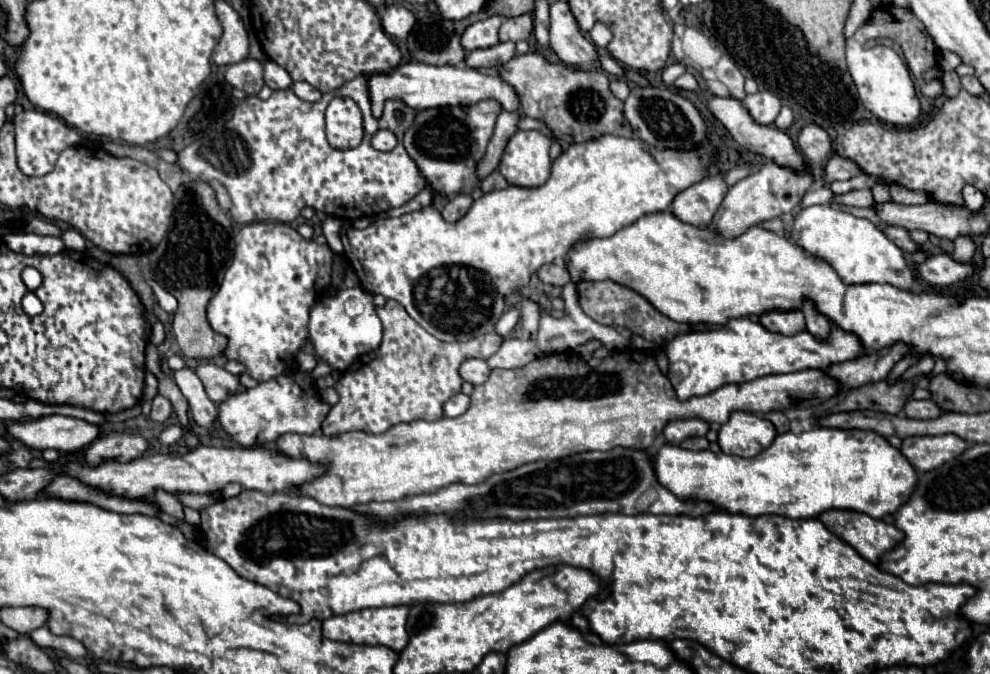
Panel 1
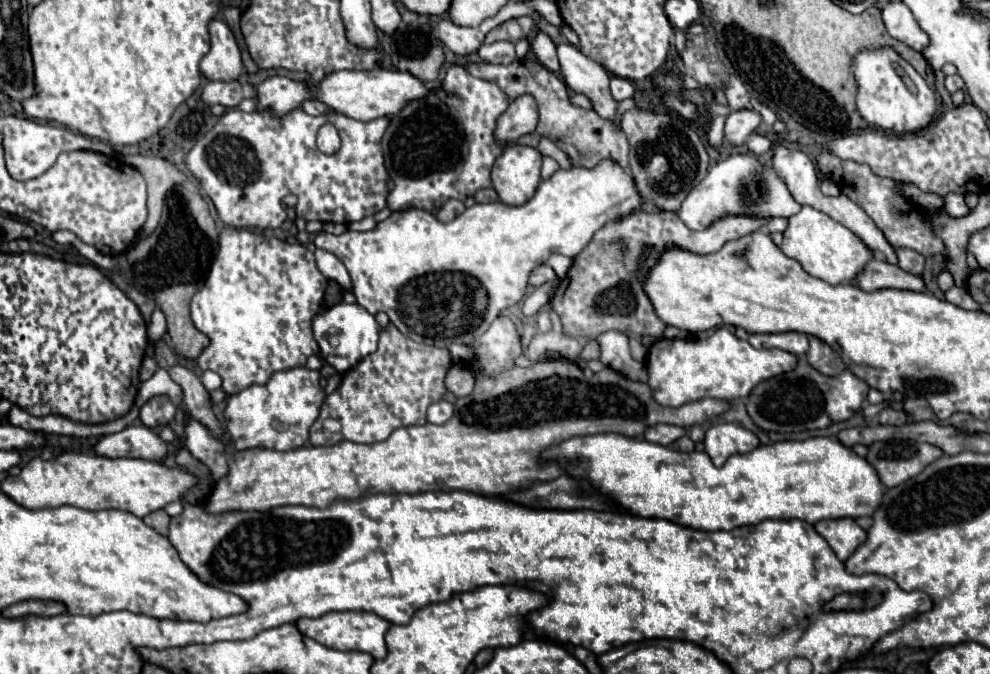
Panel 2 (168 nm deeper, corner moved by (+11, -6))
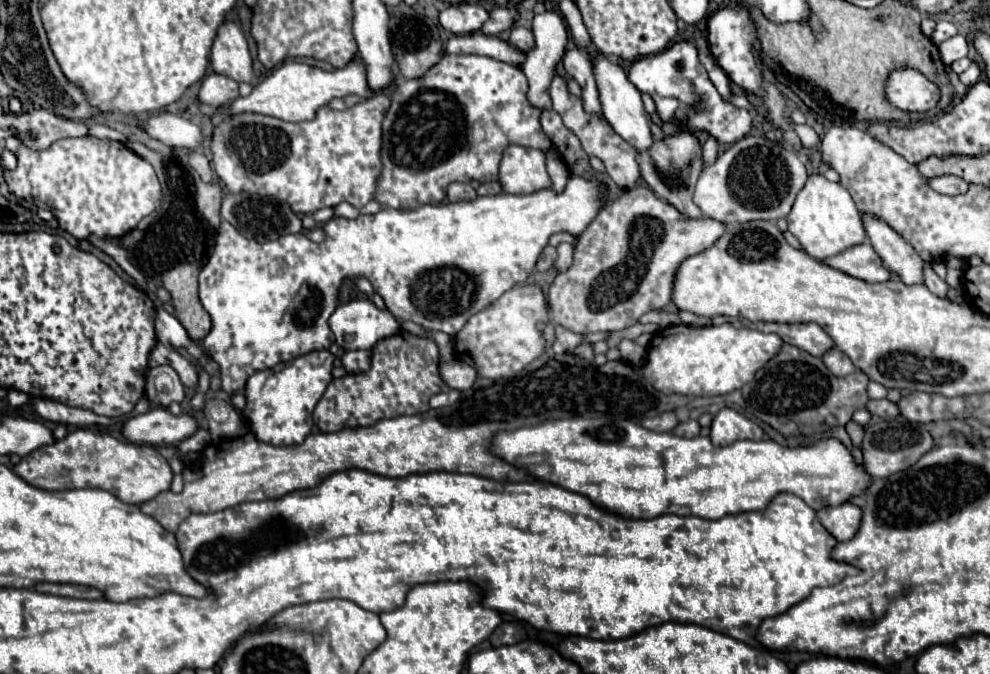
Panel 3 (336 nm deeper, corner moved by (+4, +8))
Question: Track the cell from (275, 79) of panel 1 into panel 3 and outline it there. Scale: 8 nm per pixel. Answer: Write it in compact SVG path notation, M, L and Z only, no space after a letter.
M359 60L349 62L341 70L325 72L319 68L311 68L303 62L285 62L281 68L277 66L261 84L253 88L253 92L247 98L237 98L229 108L227 114L243 114L243 112L253 112L253 114L263 114L263 116L273 116L285 122L303 122L303 120L313 120L317 110L327 106L333 98L343 98L347 94L359 94L363 98L373 96L365 82L365 66Z

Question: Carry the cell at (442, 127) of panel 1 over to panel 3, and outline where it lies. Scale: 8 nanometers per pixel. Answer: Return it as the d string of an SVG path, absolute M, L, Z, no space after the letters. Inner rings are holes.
M443 54L443 58L421 78L397 80L391 94L391 108L383 120L383 146L381 146L381 176L377 178L375 200L381 206L395 210L417 210L425 204L439 204L447 198L447 186L451 182L493 182L497 180L501 154L509 144L537 148L547 152L551 148L549 138L539 124L541 108L531 106L527 100L527 78L521 68L499 62L489 56L455 56ZM481 124L485 138L481 144L473 144L471 126Z

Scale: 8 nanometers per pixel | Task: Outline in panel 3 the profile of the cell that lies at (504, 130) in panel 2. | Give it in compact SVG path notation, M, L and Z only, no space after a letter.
M549 10L549 12L543 12L543 14L537 14L533 18L533 34L535 34L535 40L537 40L537 46L533 52L527 54L527 60L523 64L523 72L529 80L529 102L537 108L551 108L551 96L549 96L549 86L551 86L551 80L555 76L555 70L557 70L557 64L559 60L563 58L565 50L567 50L567 42L569 42L569 32L567 32L567 26L565 26L565 20L561 18L561 14Z

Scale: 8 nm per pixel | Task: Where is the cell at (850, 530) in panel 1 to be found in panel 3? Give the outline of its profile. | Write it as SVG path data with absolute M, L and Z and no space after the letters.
M851 502L839 506L827 506L817 510L817 518L825 526L825 530L835 536L839 542L851 540L861 524L861 508Z

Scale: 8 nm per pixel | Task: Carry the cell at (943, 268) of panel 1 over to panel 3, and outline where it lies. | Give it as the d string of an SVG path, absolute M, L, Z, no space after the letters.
M869 242L851 246L847 250L843 250L837 256L831 256L827 260L823 260L823 264L829 264L835 270L841 270L853 278L865 280L865 282L885 282L891 280L893 274L889 274L889 270L885 270L881 258L877 256L877 252L873 250L873 246Z

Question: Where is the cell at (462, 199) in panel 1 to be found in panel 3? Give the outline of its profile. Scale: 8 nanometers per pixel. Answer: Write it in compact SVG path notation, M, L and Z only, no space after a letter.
M453 182L447 188L447 198L449 202L459 202L459 200L475 200L477 192L473 190L471 184L463 184L463 182Z

